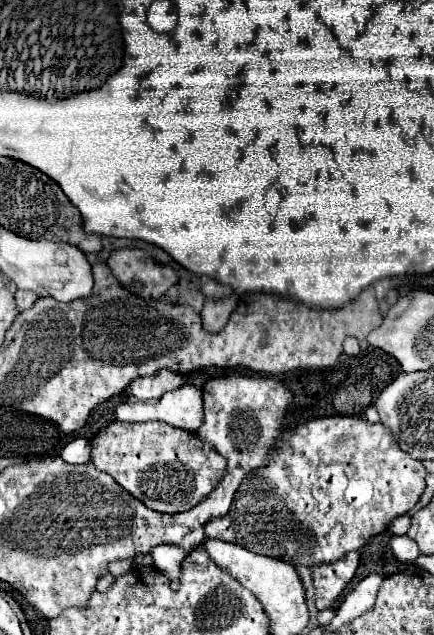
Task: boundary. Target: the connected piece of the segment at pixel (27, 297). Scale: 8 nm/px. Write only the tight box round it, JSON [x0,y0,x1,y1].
[17,291,37,311]

